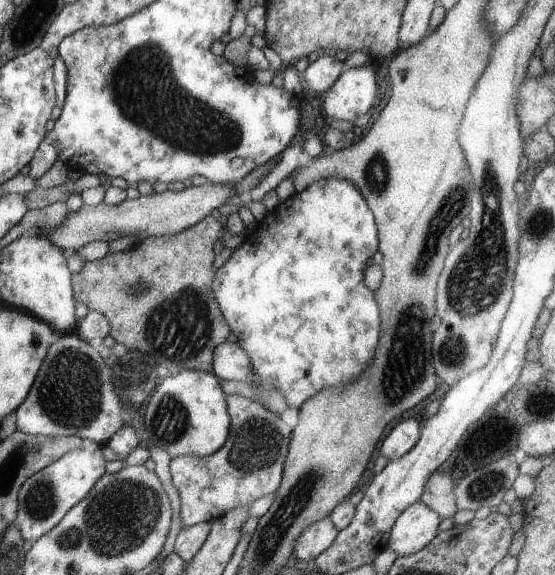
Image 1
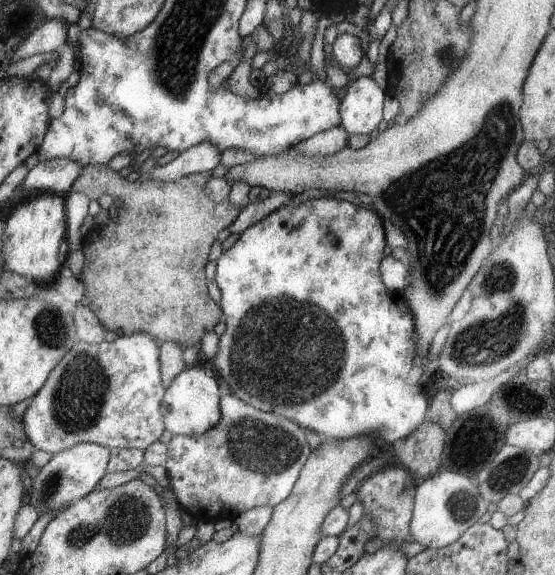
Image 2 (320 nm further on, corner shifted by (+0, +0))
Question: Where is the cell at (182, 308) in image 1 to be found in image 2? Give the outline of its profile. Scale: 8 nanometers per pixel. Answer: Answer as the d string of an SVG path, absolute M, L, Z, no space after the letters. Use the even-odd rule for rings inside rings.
M106 164L86 165L82 168L82 174L74 180L71 191L82 192L90 198L99 198L106 194L122 200L116 218L111 219L108 226L95 227L81 240L85 260L78 278L86 288L81 304L94 312L106 331L122 330L124 335L128 336L142 331L160 343L174 341L183 349L193 347L200 350L204 333L212 331L223 319L221 308L209 296L204 266L209 262L210 251L218 234L236 221L242 208L232 203L228 195L221 200L210 200L206 196L206 184L209 184L211 178L210 172L202 172L184 176L174 182L160 180L148 180L145 183L128 182Z

